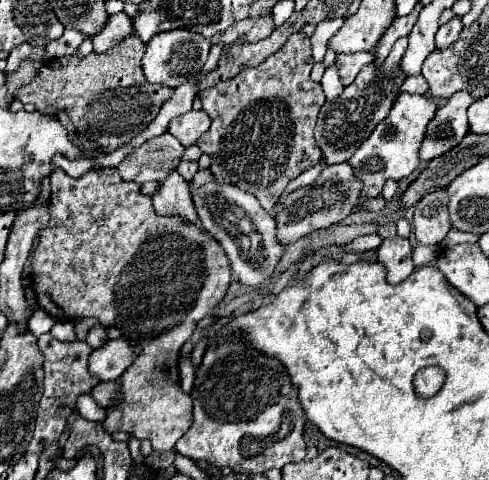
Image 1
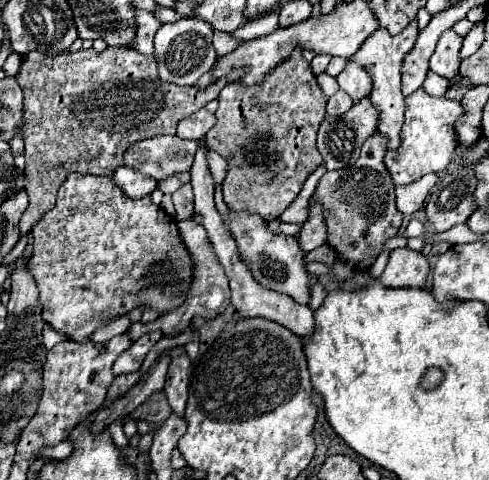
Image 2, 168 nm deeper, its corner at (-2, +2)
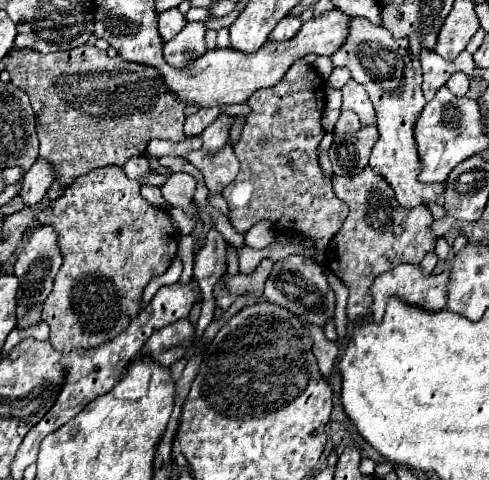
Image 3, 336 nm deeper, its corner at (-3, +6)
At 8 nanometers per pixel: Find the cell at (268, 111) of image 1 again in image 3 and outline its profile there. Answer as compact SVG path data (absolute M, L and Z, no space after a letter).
M300 58L276 86L254 92L246 102L252 112L246 116L240 140L234 144L240 172L236 180L222 190L230 224L238 234L248 232L260 220L272 224L280 222L278 232L300 232L310 238L318 250L324 250L346 220L348 204L336 198L332 178L326 176L318 164L318 146L324 136L320 124L324 90L326 82Z

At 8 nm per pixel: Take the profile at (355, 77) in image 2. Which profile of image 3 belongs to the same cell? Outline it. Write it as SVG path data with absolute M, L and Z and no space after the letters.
M350 80L344 88L342 88L344 100L342 100L342 110L352 110L358 114L360 124L362 126L372 126L376 124L376 114L372 108L372 102L368 100L368 92L364 86L356 84L354 80Z

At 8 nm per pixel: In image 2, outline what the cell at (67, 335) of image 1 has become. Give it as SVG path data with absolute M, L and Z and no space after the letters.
M117 318L117 320L111 320L109 324L101 326L99 330L95 330L91 334L91 340L93 342L105 342L105 340L117 336L117 334L123 334L127 328L129 328L129 320L127 318Z

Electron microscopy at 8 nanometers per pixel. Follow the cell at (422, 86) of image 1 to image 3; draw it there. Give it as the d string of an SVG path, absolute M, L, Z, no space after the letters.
M456 72L456 74L452 74L452 78L448 80L446 86L450 88L452 94L464 96L464 94L468 92L468 86L470 86L470 76L466 76L466 74L462 74L462 72Z

